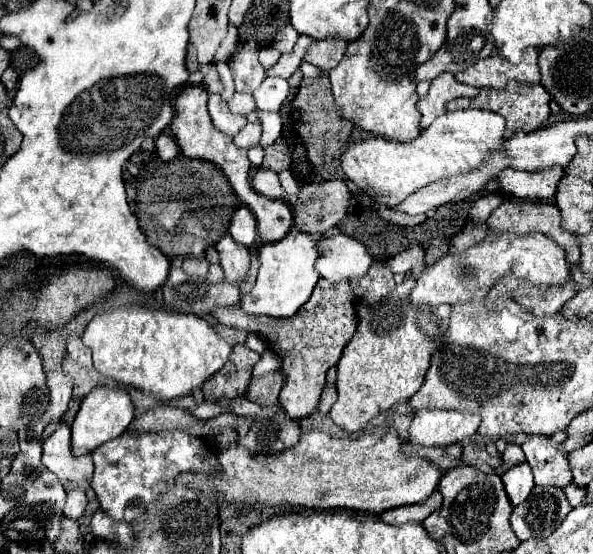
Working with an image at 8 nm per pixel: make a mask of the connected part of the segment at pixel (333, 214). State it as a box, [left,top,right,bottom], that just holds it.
[293,180,351,234]

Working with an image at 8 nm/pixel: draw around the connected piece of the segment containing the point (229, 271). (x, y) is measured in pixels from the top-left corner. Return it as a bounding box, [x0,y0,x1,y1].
[217,234,249,282]

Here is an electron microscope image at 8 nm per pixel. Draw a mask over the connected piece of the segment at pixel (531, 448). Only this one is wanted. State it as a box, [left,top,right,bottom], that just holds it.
[523,436,573,488]

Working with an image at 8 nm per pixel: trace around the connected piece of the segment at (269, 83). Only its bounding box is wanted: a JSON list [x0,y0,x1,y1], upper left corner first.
[253,78,289,112]

